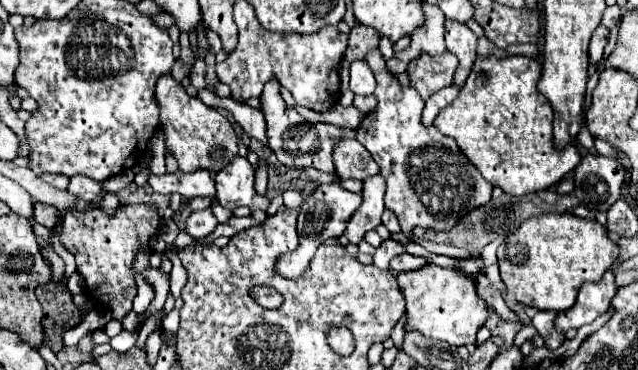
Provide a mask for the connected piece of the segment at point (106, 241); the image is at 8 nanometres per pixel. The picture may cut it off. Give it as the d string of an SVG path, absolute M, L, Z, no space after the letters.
M121 205L119 211L107 215L103 209L89 213L67 213L63 219L61 243L75 255L77 271L85 279L85 291L93 303L109 309L115 319L123 319L131 311L131 301L137 295L133 261L139 247L151 249L149 239L159 233L161 217L153 205Z

